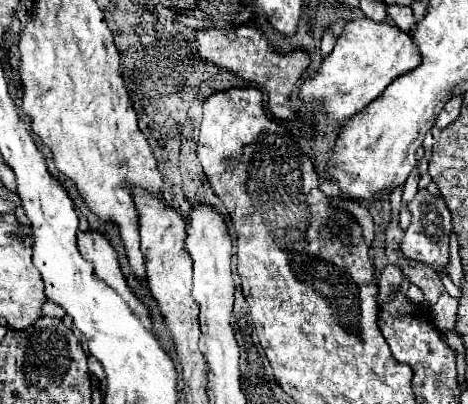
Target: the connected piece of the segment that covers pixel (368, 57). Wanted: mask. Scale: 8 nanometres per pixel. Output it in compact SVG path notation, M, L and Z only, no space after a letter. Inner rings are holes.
M357 18L357 20L351 20L345 24L345 30L337 38L333 52L323 60L319 72L301 86L299 96L307 104L313 104L313 102L323 104L329 118L333 118L333 120L347 120L353 114L361 112L367 104L371 104L395 78L399 78L405 72L415 70L419 64L421 64L421 54L409 32L399 30L397 26L389 24L387 20L375 22L371 18Z

